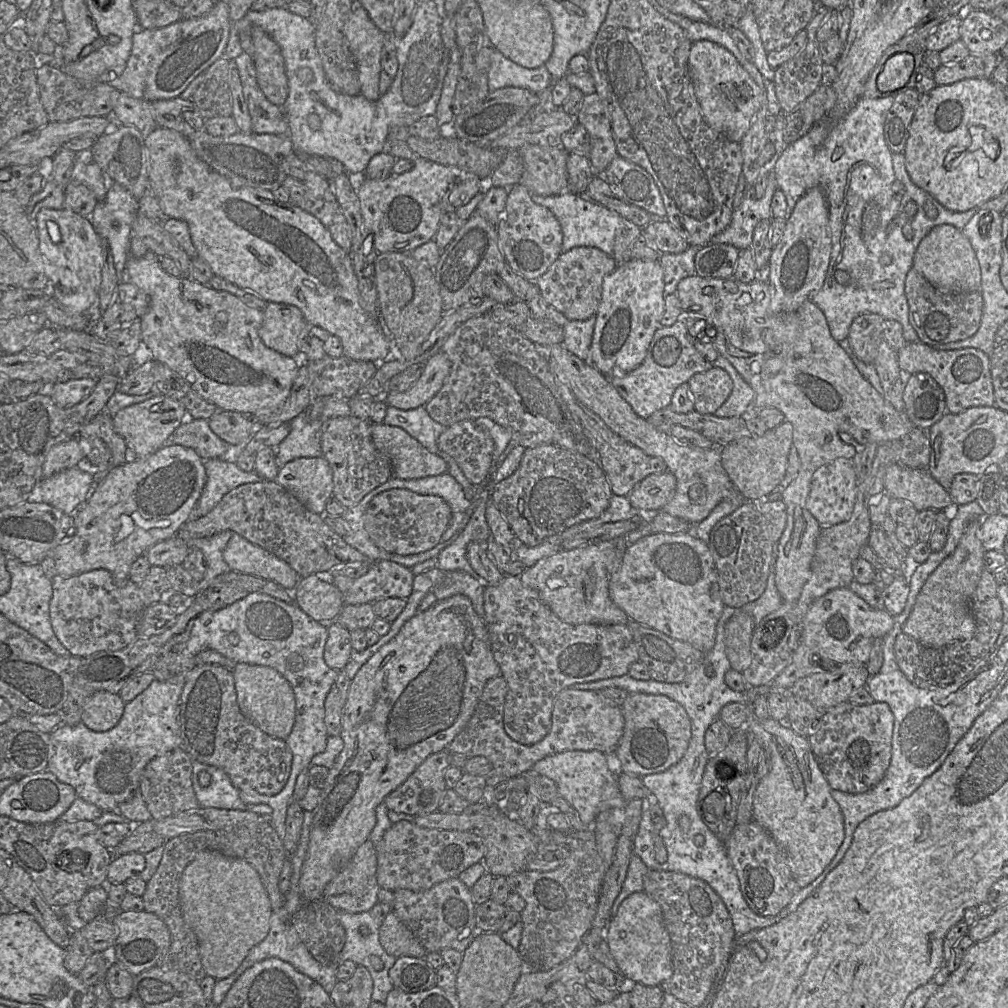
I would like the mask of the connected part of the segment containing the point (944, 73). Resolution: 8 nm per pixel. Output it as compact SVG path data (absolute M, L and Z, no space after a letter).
M970 54L960 62L941 65L934 71L937 86L952 84L967 78L990 79L995 70L999 54Z

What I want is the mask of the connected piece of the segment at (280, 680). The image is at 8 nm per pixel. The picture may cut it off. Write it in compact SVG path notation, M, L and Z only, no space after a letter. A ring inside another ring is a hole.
M236 663L232 674L242 714L266 734L285 740L296 716L295 695L288 680L274 668L248 663Z

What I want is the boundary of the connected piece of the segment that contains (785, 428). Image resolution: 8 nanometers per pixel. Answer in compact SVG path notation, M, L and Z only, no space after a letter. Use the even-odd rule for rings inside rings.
M784 420L762 436L736 439L721 447L721 463L734 487L746 500L759 500L772 493L786 475L788 455L792 447L792 425Z

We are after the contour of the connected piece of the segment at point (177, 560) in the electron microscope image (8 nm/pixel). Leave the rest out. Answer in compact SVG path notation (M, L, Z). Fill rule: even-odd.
M177 535L156 543L145 552L151 566L170 567L181 565L188 556L191 547Z

